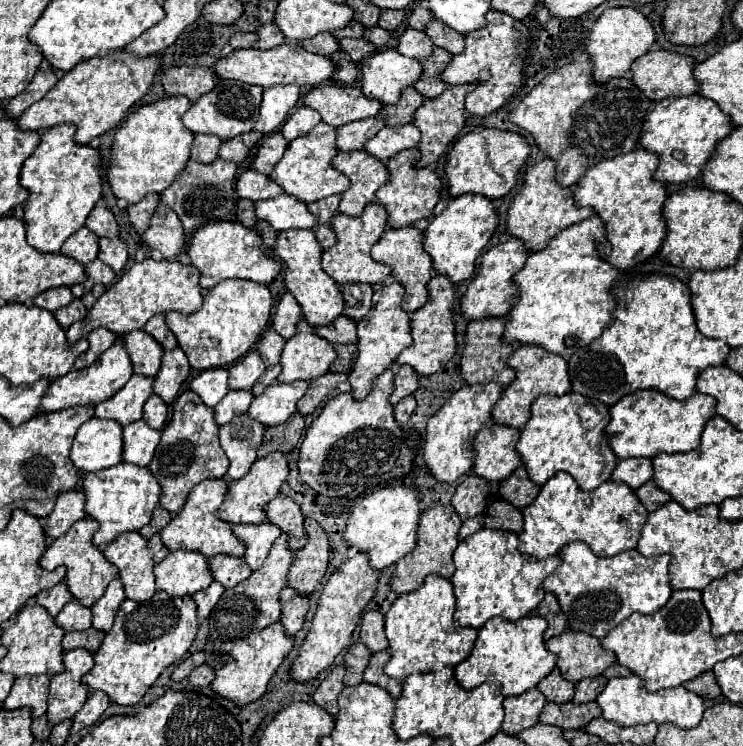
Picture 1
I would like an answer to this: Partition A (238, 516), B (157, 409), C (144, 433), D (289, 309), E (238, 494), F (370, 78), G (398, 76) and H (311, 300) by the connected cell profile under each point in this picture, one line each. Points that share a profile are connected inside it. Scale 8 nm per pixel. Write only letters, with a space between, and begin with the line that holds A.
A E
B
C
D
F G
H

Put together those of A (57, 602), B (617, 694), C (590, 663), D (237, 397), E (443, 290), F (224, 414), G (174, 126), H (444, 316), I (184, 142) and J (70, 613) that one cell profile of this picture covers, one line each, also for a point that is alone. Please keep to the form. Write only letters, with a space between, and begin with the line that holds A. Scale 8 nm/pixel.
A
B
C
D F
E H
G I
J

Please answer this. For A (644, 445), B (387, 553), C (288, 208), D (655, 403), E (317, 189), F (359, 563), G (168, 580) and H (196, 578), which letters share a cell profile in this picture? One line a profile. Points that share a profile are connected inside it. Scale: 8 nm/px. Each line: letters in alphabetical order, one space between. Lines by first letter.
A D
B
C
E
F
G H

